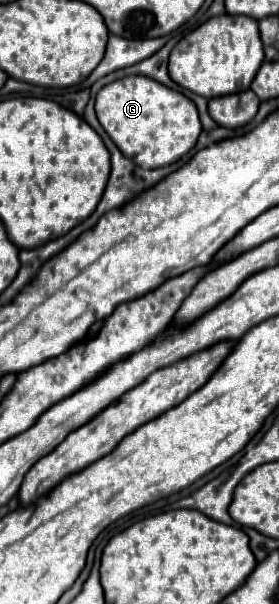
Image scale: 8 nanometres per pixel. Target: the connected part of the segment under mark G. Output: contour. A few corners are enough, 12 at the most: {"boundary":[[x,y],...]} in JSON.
{"boundary":[[142,75],[96,95],[122,155],[178,161],[202,131],[188,97]]}

